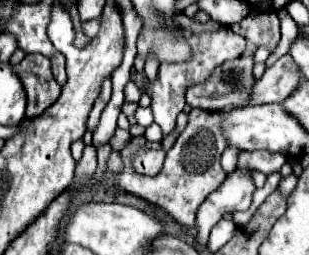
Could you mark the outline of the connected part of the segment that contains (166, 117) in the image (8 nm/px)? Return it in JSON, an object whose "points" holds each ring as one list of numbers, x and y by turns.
{"points":[[221,27,221,31,217,31,217,33,191,35,189,43,193,47,193,59,189,63,163,63,155,83,149,83,149,87,145,89,149,93,149,97,151,97,151,109,153,109,157,125,161,127,163,137,167,137,175,129,177,115,185,107,185,91,189,87,193,87,193,85,203,83,205,79,209,79,209,75,221,63,225,63,229,59,237,59,245,51,245,39,241,35,237,35,237,33,233,33,229,27]]}

